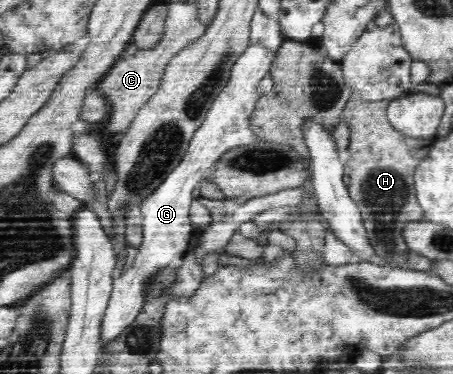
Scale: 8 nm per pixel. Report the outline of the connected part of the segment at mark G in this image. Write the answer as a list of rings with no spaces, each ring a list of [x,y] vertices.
[[[251,43],[246,47],[246,51],[243,51],[231,69],[227,86],[214,99],[204,123],[194,131],[178,167],[168,173],[164,182],[140,205],[143,215],[143,240],[137,247],[138,255],[132,267],[113,280],[110,301],[101,323],[101,349],[104,349],[104,345],[110,340],[116,339],[136,319],[137,313],[145,302],[145,283],[156,271],[168,267],[175,256],[186,253],[190,238],[197,233],[192,230],[192,222],[190,222],[190,203],[192,203],[194,187],[210,175],[213,164],[228,149],[261,141],[249,126],[249,119],[255,109],[256,101],[260,99],[260,93],[256,90],[257,84],[269,72],[274,56],[277,56],[277,49],[270,51],[262,44]]]

